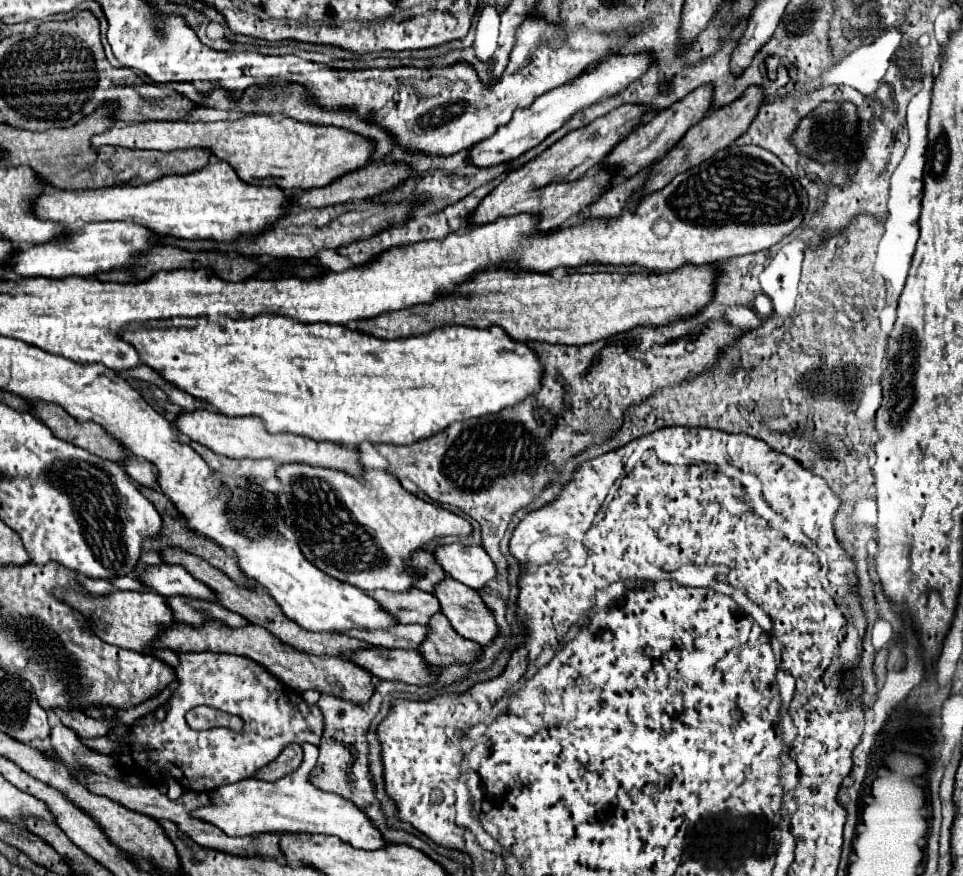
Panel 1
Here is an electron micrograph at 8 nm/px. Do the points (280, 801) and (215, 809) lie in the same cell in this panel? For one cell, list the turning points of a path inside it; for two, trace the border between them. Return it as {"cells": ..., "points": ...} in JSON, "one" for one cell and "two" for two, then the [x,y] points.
{"cells":"one","points":[[257,798],[239,805]]}

